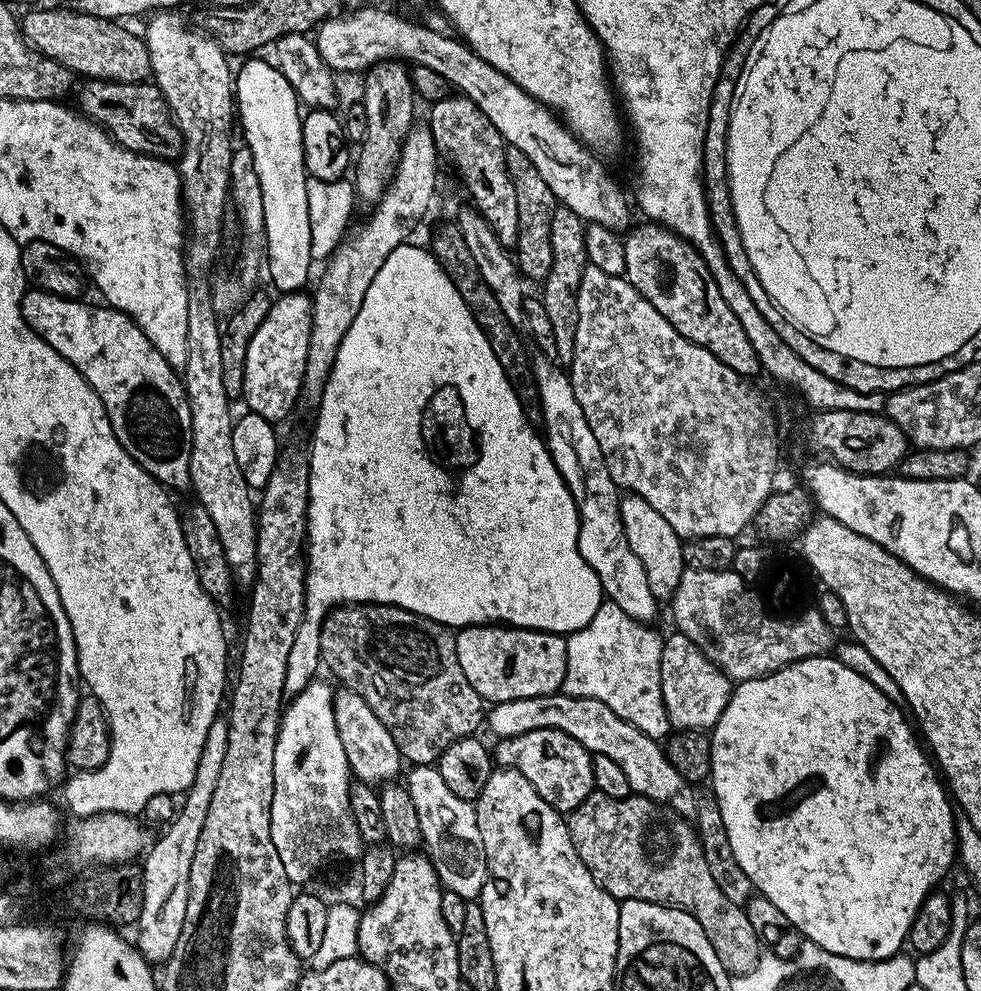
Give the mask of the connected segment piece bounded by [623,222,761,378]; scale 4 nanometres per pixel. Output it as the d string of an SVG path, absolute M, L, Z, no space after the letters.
M640 223L623 237L624 276L628 283L658 310L658 314L662 314L662 318L666 318L666 322L670 322L670 326L674 326L674 330L678 330L678 334L682 334L682 338L710 350L710 354L714 354L718 362L730 366L734 374L752 378L755 372L759 373L760 359L756 357L750 338L746 338L746 330L742 330L742 322L738 322L734 310L726 306L718 282L714 282L695 246L687 244L662 224Z

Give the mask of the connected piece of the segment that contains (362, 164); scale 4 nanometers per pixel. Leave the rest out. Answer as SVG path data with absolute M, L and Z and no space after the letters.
M398 59L382 60L363 75L365 94L362 103L366 110L366 138L358 145L357 152L360 153L354 156L354 187L361 205L374 206L396 174L400 148L408 137L409 129L414 126L412 115L416 112L418 97L412 88L411 71Z

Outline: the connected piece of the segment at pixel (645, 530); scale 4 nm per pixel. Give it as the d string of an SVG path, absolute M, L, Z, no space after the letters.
M631 494L621 495L620 513L622 526L626 530L626 542L630 542L630 550L638 554L638 562L642 562L642 570L646 570L646 582L650 582L650 590L654 590L657 601L664 602L674 595L684 569L684 544L682 537L646 502L646 498L638 498Z

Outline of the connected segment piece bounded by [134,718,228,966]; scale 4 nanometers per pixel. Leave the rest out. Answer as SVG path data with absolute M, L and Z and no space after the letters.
M216 719L210 730L206 730L206 742L194 770L194 782L183 793L181 800L184 801L181 802L172 825L157 840L155 837L143 853L142 914L134 925L134 943L149 965L163 965L174 954L174 946L178 946L178 934L182 934L182 922L186 918L186 898L190 894L190 862L194 862L194 850L198 850L198 834L202 834L202 825L210 810L210 798L214 798L214 789L222 774L227 737L227 719Z

